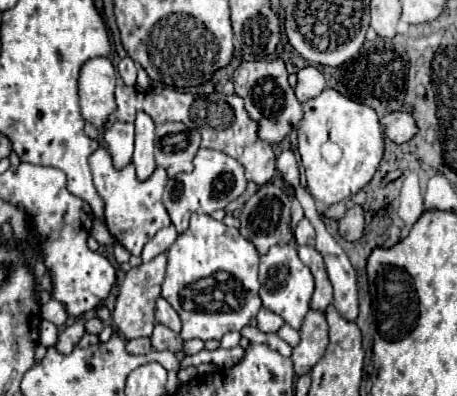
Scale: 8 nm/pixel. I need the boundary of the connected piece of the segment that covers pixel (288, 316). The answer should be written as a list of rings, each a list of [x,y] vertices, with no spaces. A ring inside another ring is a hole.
[[[289,244],[273,246],[265,256],[261,256],[259,264],[259,296],[263,306],[275,314],[279,314],[291,328],[299,330],[303,324],[305,314],[309,312],[309,302],[313,294],[313,274],[311,270],[299,260],[297,250]]]

